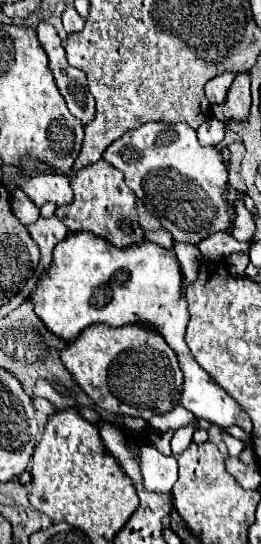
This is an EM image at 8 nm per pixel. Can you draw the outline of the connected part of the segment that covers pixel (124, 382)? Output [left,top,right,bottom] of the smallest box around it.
[61,325,183,421]

